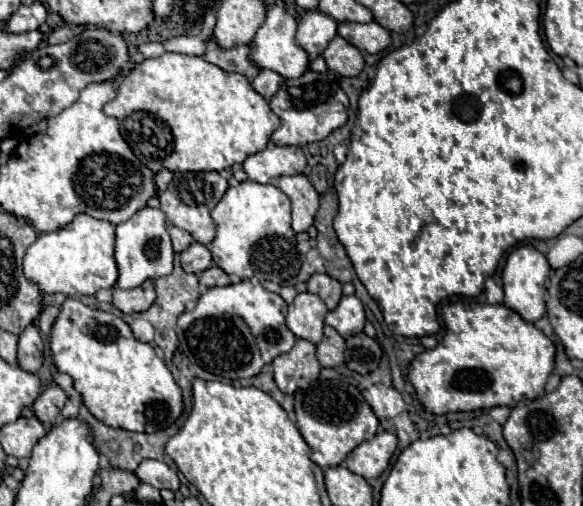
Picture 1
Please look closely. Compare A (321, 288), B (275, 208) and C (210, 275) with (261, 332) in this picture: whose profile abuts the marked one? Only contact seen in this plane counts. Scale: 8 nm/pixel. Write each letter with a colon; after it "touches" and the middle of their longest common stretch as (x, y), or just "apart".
A: apart
B: touches (253, 279)
C: touches (221, 286)

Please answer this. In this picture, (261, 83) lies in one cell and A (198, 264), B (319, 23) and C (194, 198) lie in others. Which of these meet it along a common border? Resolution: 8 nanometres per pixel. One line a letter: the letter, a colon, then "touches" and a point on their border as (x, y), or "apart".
A: apart
B: apart
C: apart

